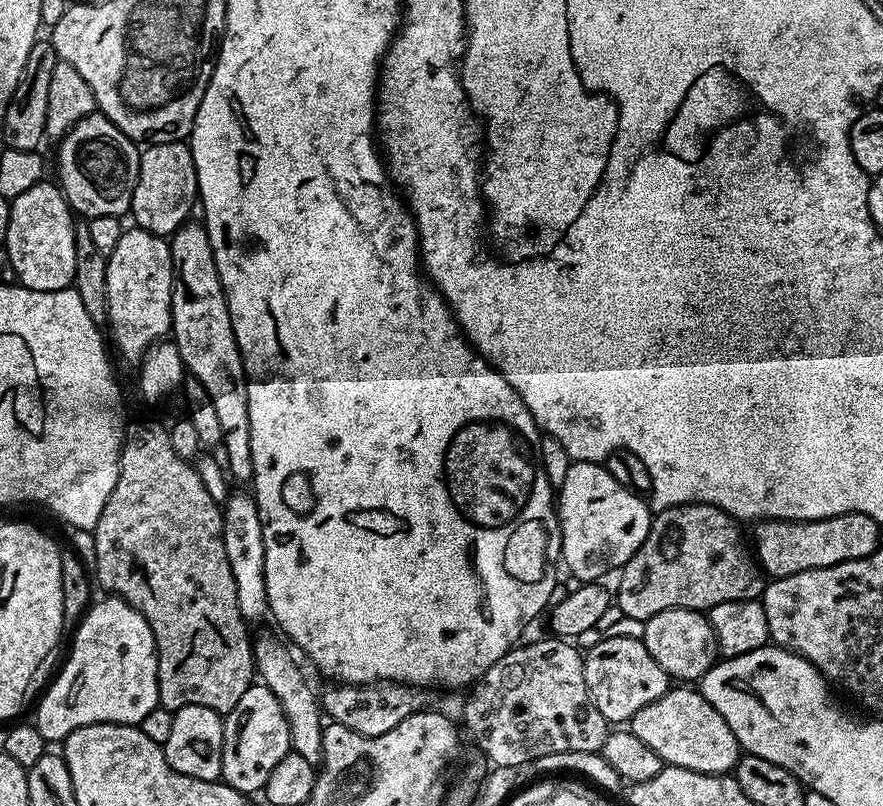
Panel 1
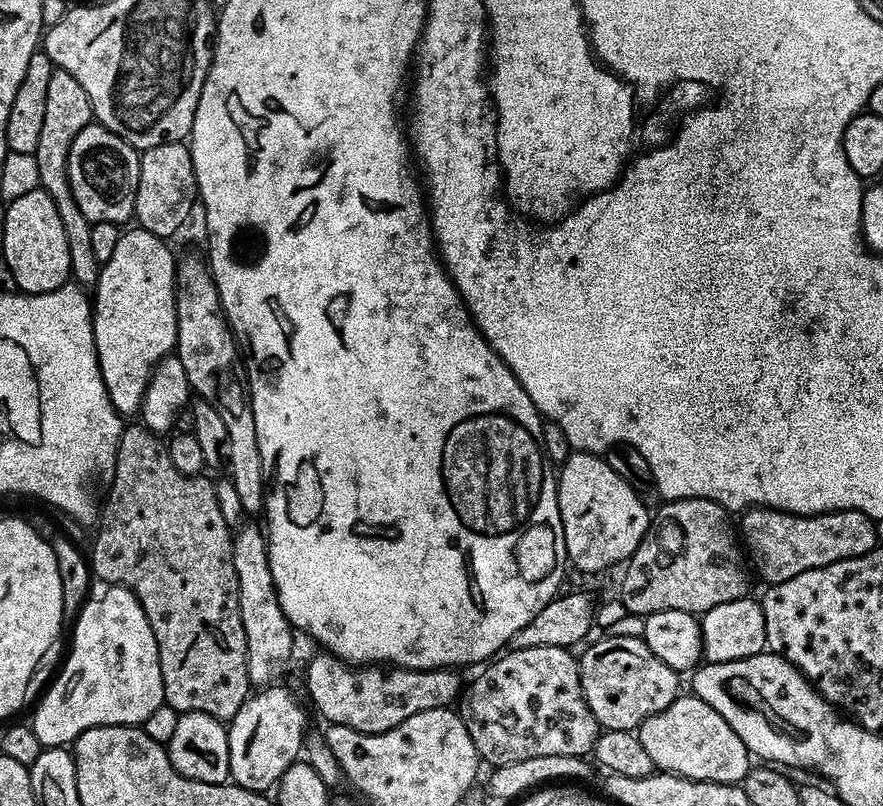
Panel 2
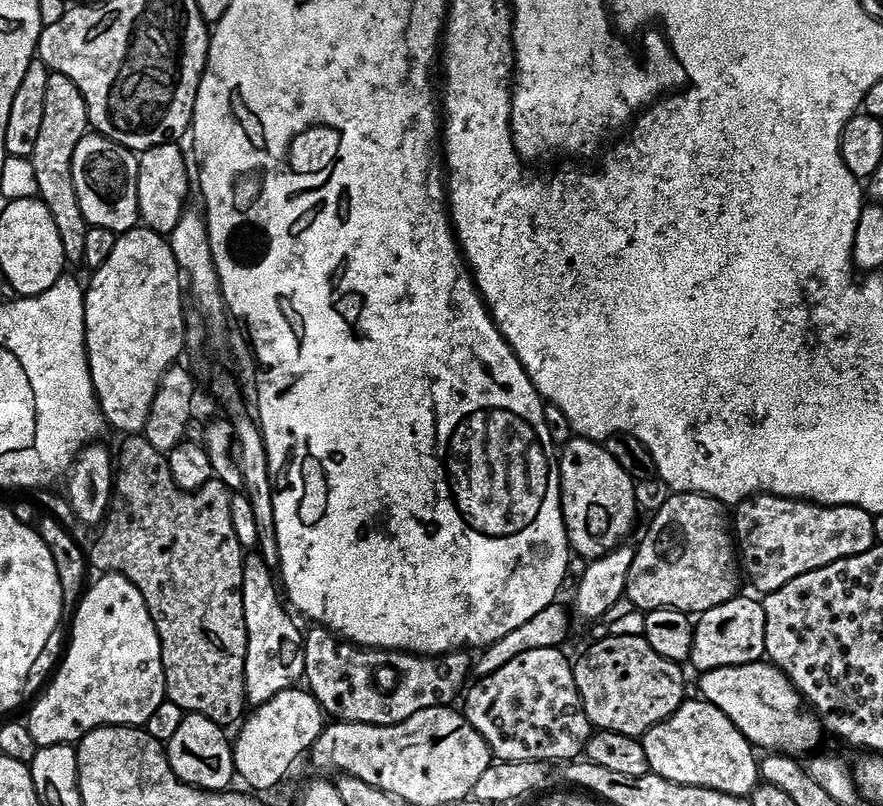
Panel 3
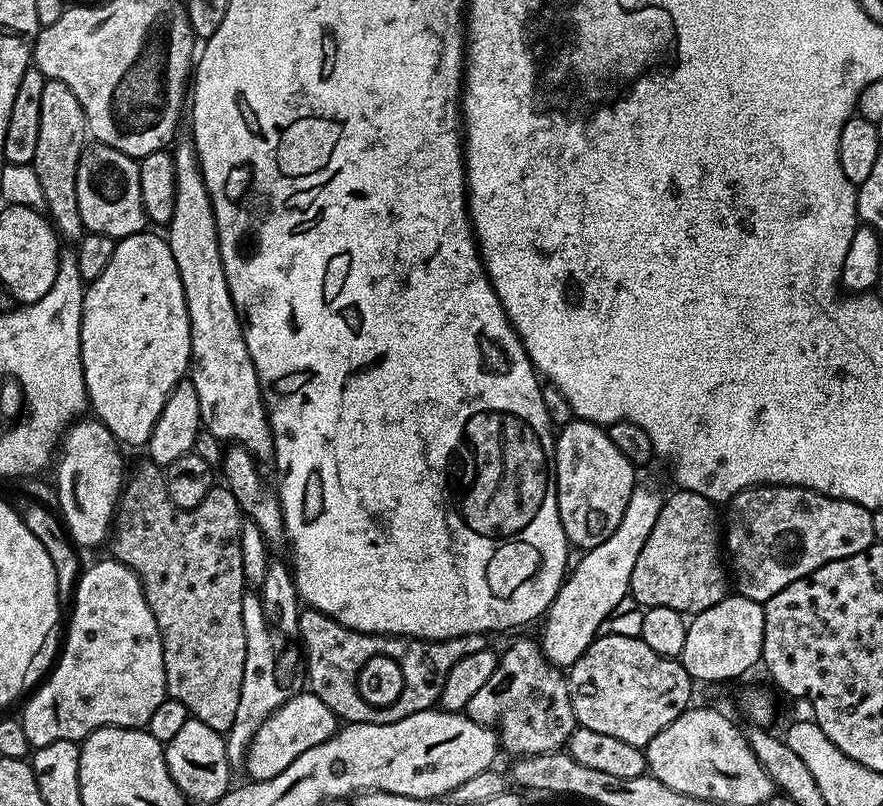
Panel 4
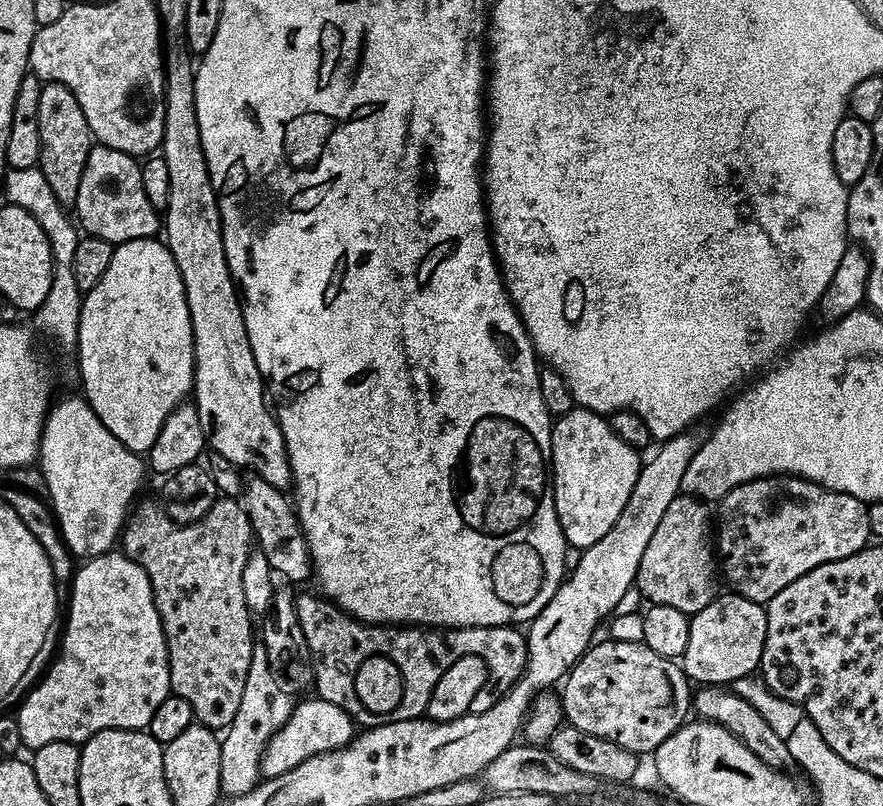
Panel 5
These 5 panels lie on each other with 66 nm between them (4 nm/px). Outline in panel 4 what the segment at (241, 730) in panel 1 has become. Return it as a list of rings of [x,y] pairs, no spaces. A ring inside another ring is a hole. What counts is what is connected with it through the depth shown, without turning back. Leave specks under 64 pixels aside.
[[[310,690],[303,691],[297,691],[286,703],[278,706],[278,710],[274,710],[274,714],[270,714],[262,726],[258,726],[258,734],[254,734],[243,762],[252,780],[269,780],[282,774],[282,770],[286,770],[286,766],[290,766],[298,754],[306,754],[310,746],[326,742],[326,738],[336,732],[338,721],[330,706],[326,706],[326,702],[322,702],[322,698]]]

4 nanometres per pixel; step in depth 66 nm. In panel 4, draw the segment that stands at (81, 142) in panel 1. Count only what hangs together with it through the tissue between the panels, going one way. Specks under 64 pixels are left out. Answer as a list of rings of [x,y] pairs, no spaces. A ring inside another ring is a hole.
[[[99,142],[89,143],[78,162],[78,214],[82,214],[82,222],[88,232],[119,238],[145,231],[146,217],[139,186],[139,163],[133,157],[122,154],[122,150],[114,150]]]

